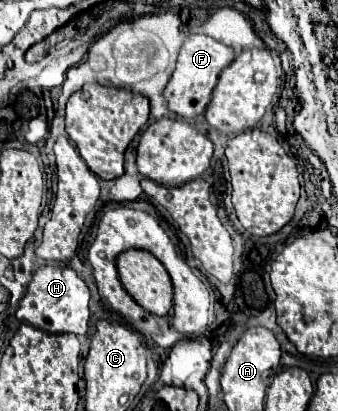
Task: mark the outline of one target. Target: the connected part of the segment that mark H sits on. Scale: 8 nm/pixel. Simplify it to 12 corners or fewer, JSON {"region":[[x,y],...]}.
{"region":[[68,266],[36,270],[16,318],[86,334],[90,292]]}

